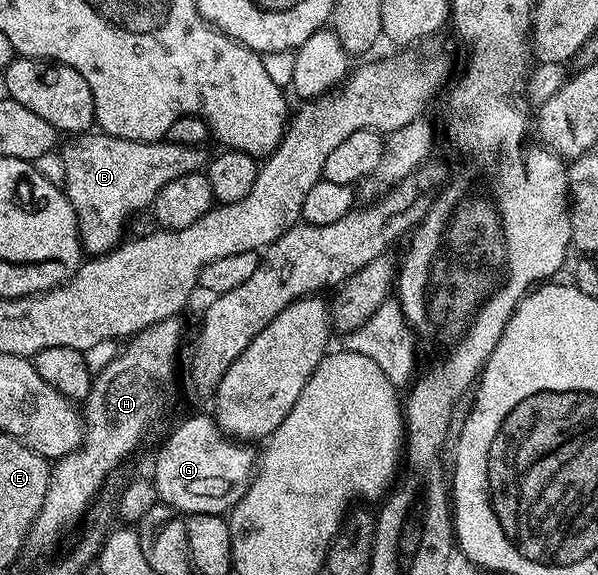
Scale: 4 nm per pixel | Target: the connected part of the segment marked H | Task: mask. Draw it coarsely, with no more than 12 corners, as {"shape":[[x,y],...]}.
{"shape":[[179,317],[95,371],[84,443],[55,459],[31,545],[52,546],[163,416]]}

